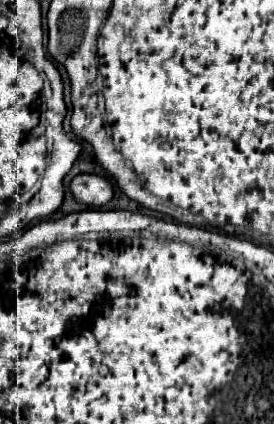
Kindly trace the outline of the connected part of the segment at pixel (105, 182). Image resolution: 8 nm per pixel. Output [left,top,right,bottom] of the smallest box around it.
[71,173,113,207]

